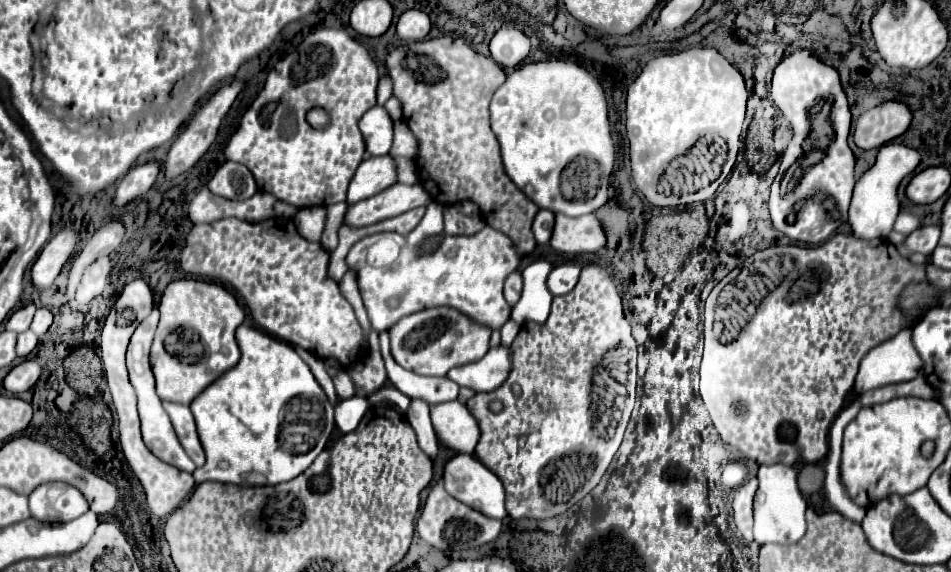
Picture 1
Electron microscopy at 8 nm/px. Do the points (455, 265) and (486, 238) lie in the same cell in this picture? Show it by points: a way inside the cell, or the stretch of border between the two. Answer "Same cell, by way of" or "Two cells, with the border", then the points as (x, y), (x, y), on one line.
Same cell, by way of (461, 257)

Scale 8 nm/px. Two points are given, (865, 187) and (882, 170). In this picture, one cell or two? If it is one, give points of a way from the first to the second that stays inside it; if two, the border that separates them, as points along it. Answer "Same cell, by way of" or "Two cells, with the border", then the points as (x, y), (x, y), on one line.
Same cell, by way of (874, 178)

